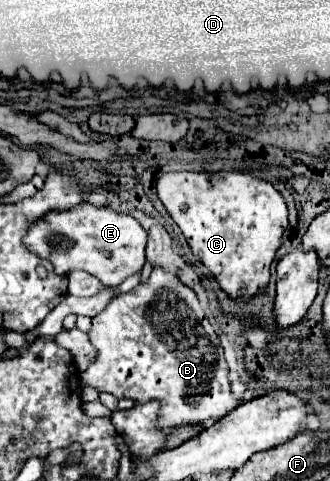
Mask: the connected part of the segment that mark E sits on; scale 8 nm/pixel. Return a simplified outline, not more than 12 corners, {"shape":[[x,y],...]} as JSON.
{"shape":[[82,202],[26,232],[58,274],[118,286],[142,270],[146,230]]}

